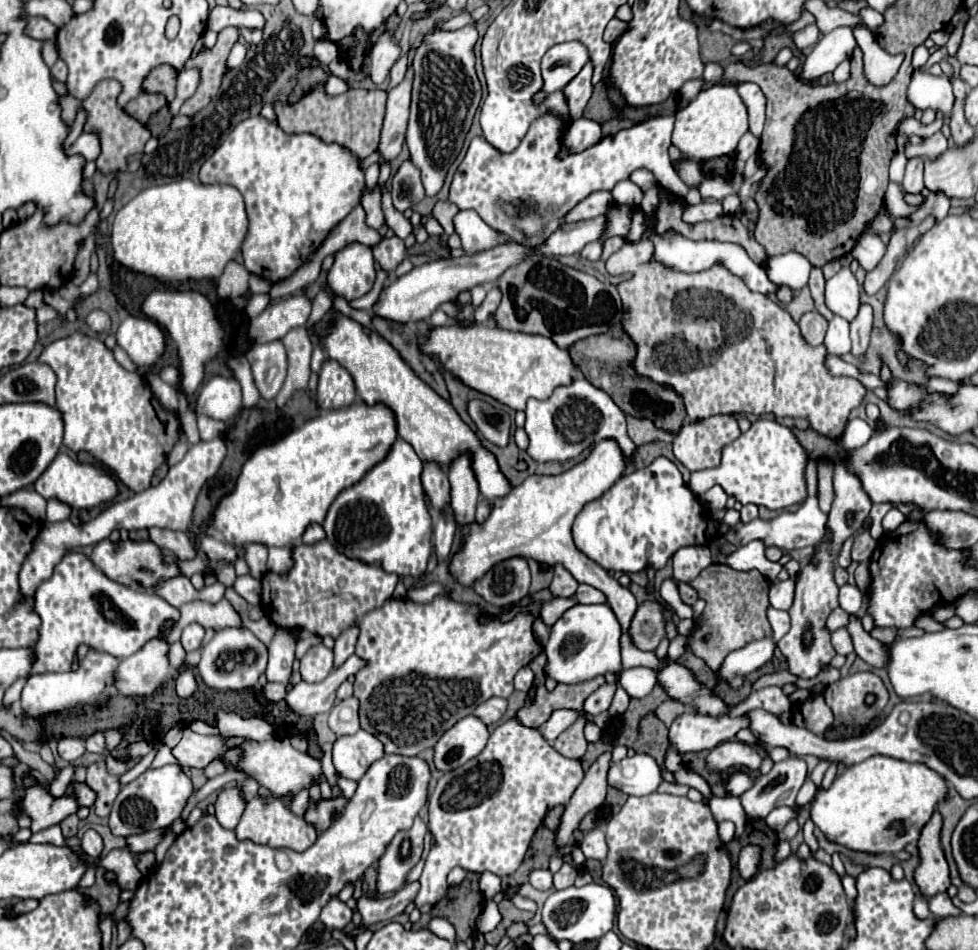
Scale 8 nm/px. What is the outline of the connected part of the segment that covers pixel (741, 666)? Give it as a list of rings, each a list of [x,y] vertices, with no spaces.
[[[771,637],[751,641],[745,647],[737,649],[737,651],[731,651],[725,657],[725,661],[721,663],[715,677],[721,679],[721,681],[729,681],[737,675],[745,677],[745,675],[753,673],[755,669],[759,669],[761,665],[765,665],[773,657],[773,649],[775,649],[775,643],[773,643]]]

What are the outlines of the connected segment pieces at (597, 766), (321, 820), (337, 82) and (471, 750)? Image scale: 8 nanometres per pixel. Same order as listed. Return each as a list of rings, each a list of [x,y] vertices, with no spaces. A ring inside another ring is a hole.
[[[603,753],[585,773],[585,779],[581,781],[581,785],[575,789],[575,793],[571,795],[569,803],[565,805],[565,813],[561,815],[559,827],[555,831],[555,845],[557,845],[557,857],[563,855],[565,845],[571,841],[573,831],[579,827],[581,819],[597,809],[603,801],[605,801],[605,793],[607,793],[607,769],[611,763],[611,753]]]
[[[343,795],[341,797],[335,797],[331,801],[323,801],[321,799],[319,805],[313,805],[313,801],[311,801],[311,807],[309,807],[309,811],[305,813],[303,819],[307,823],[311,823],[315,829],[327,831],[331,827],[331,811],[335,811],[335,809],[337,811],[343,811],[345,805],[347,805],[347,799]]]
[[[333,73],[329,75],[329,79],[327,79],[327,87],[325,87],[325,91],[329,91],[329,95],[341,95],[341,93],[345,93],[347,89],[349,89],[347,81],[335,77]]]
[[[475,715],[457,721],[435,745],[435,765],[441,771],[451,771],[477,757],[489,739],[487,725]]]

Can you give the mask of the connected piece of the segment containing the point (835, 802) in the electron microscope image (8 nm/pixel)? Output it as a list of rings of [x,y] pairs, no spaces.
[[[875,755],[847,767],[827,791],[819,787],[811,805],[811,819],[827,839],[849,849],[899,853],[907,843],[919,839],[923,825],[937,811],[939,801],[947,797],[947,781],[925,763]]]

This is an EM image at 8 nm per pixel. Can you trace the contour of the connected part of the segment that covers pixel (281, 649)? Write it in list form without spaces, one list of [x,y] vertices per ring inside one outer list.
[[[277,629],[271,645],[269,645],[269,665],[267,665],[267,681],[271,683],[287,683],[291,677],[291,667],[295,661],[295,641],[285,629]]]

